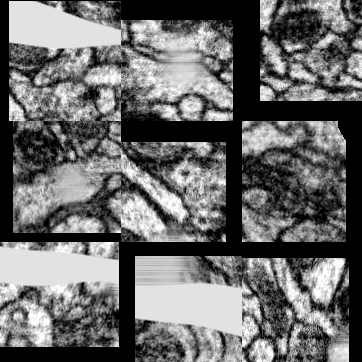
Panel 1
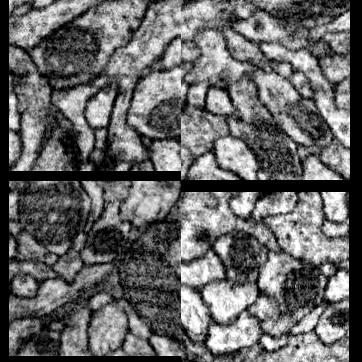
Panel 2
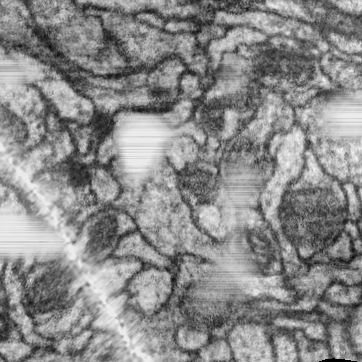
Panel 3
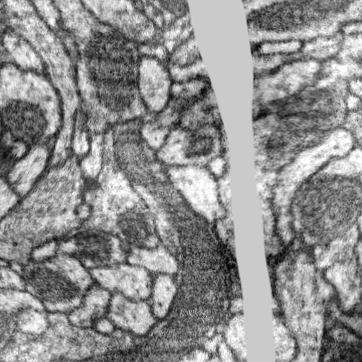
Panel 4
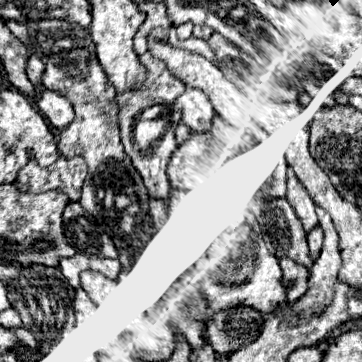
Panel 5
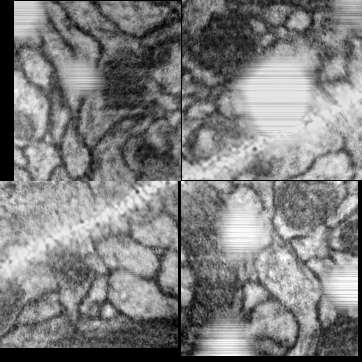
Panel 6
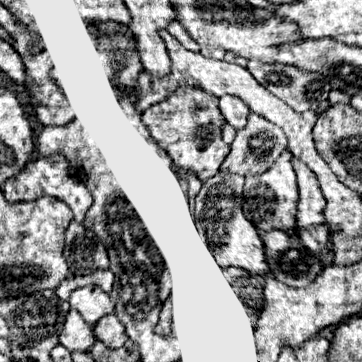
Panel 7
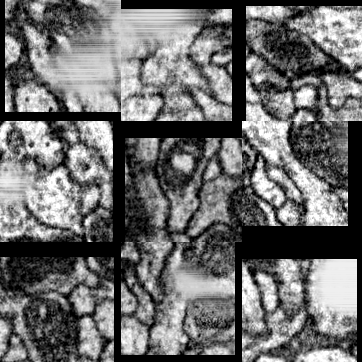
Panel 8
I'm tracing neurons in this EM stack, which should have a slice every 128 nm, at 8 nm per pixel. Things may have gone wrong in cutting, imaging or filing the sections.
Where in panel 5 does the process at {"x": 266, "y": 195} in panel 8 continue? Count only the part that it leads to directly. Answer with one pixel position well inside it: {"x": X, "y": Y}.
{"x": 305, "y": 208}

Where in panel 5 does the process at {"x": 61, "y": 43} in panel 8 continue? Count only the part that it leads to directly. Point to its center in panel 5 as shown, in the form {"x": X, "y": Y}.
{"x": 93, "y": 128}

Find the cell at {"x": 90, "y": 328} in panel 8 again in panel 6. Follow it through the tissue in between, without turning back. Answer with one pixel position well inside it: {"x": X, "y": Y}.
{"x": 137, "y": 299}

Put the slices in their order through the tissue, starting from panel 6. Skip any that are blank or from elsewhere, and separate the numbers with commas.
6, 4, 2, 3, 1, 7, 5, 8

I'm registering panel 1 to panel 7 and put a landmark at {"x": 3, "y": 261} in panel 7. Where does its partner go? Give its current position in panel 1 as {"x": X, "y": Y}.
{"x": 282, "y": 6}

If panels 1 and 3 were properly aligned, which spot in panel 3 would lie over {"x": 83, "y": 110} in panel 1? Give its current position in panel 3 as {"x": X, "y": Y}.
{"x": 78, "y": 200}

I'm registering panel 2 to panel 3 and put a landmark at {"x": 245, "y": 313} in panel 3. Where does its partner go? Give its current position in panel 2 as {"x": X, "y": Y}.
{"x": 113, "y": 305}

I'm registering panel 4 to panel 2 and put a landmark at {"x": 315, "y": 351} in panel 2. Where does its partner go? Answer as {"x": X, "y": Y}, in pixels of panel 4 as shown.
{"x": 41, "y": 340}

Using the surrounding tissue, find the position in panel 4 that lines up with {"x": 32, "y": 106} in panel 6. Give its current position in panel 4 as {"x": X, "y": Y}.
{"x": 40, "y": 95}

